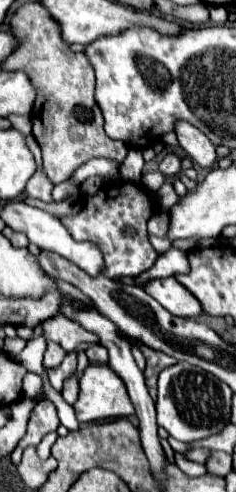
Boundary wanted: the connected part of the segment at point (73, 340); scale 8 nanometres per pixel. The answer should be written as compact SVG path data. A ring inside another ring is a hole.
M57 315L55 319L47 319L41 323L43 337L59 343L65 351L73 351L79 343L97 343L99 337L87 331L81 323L67 319L65 315Z

